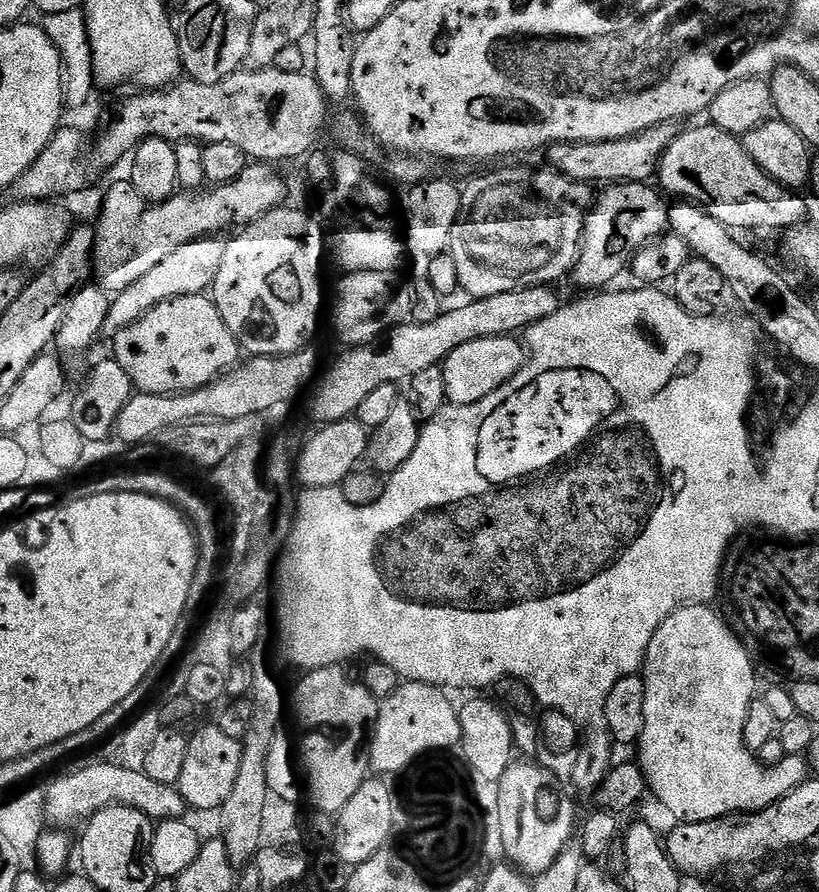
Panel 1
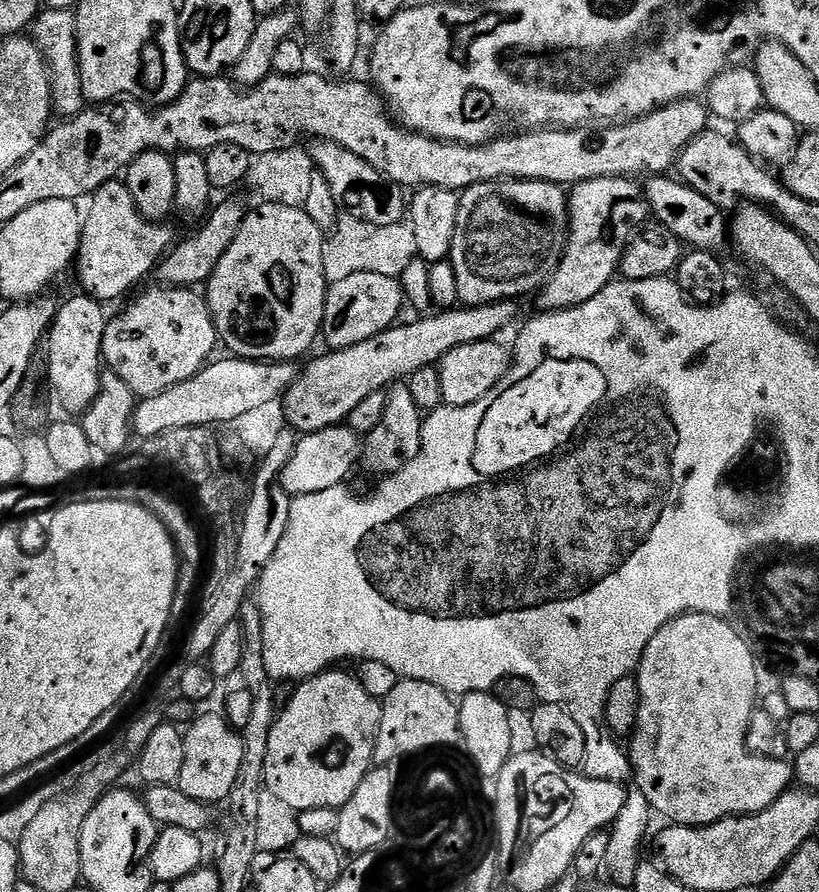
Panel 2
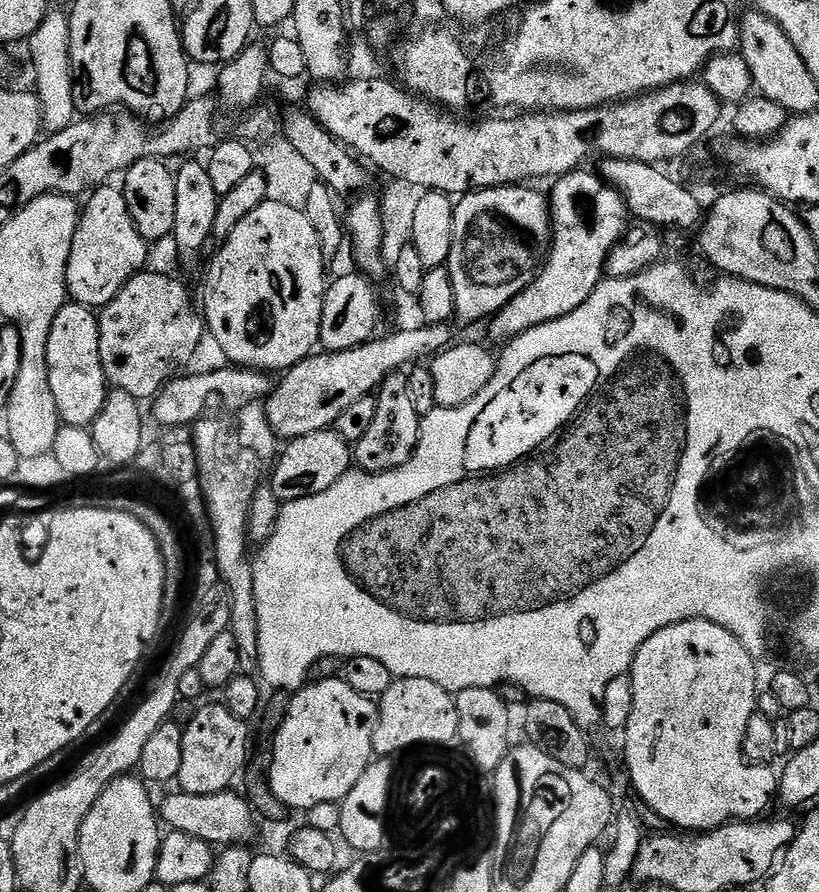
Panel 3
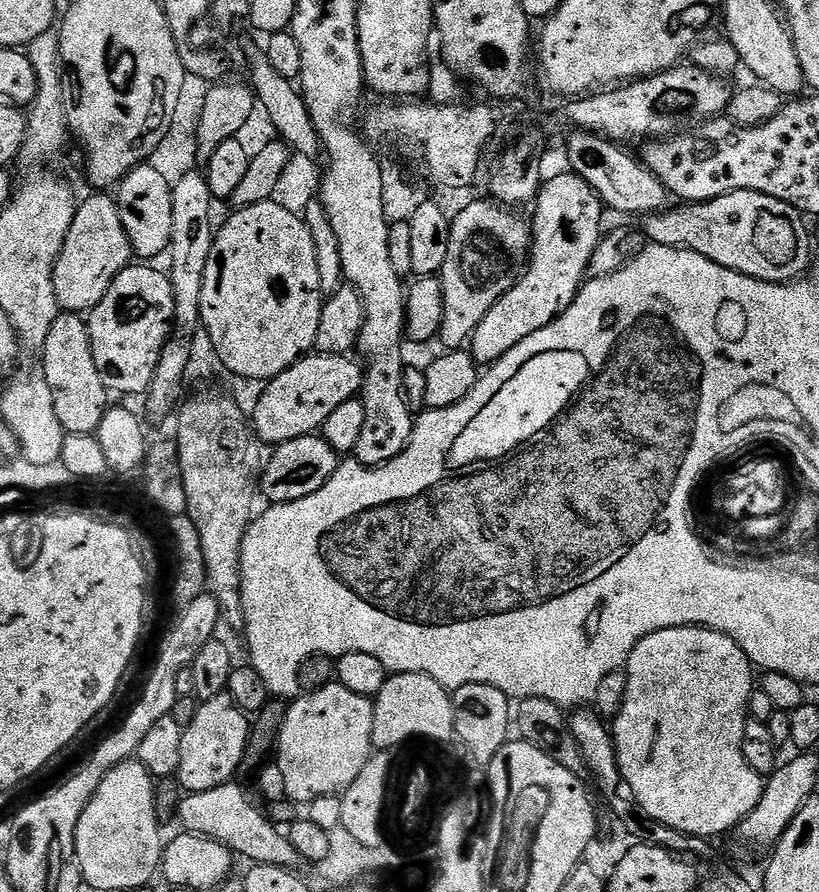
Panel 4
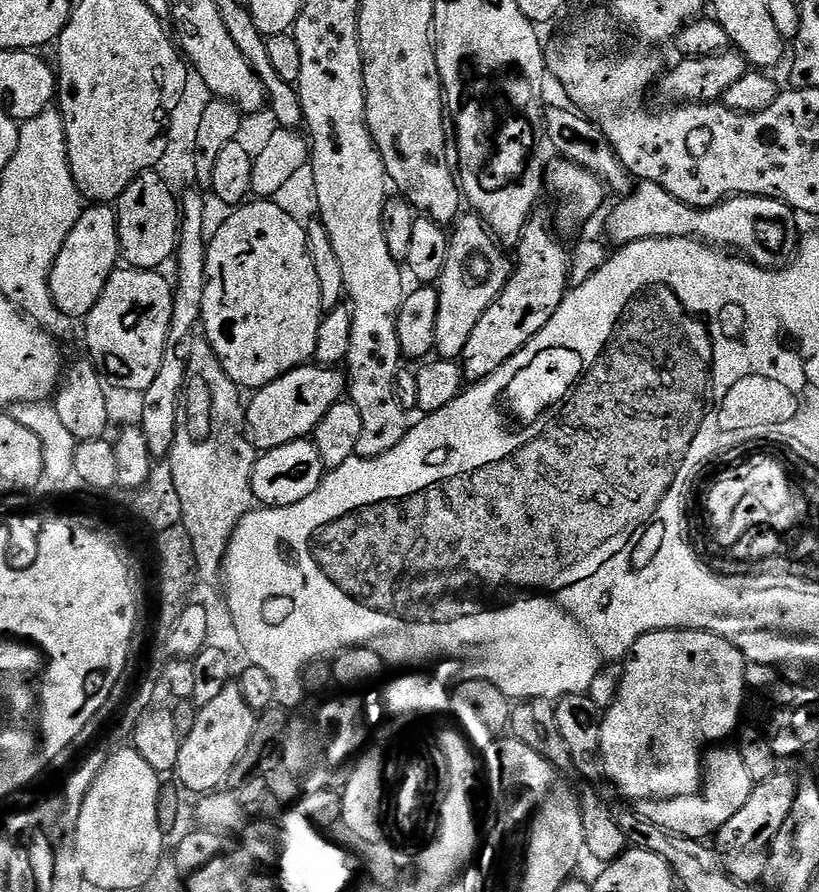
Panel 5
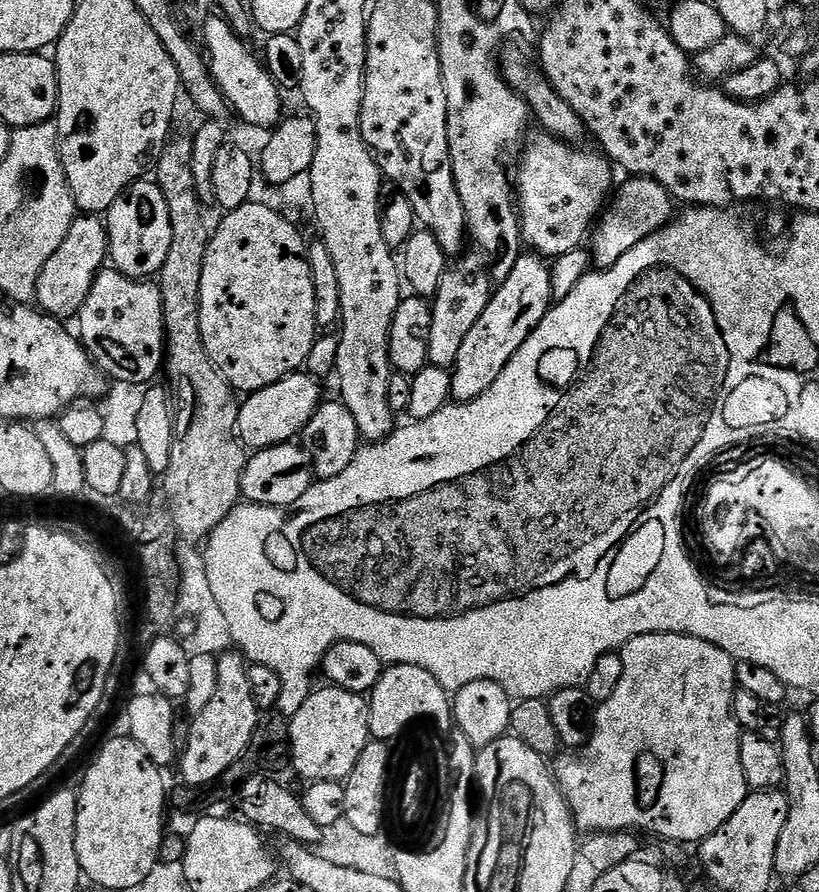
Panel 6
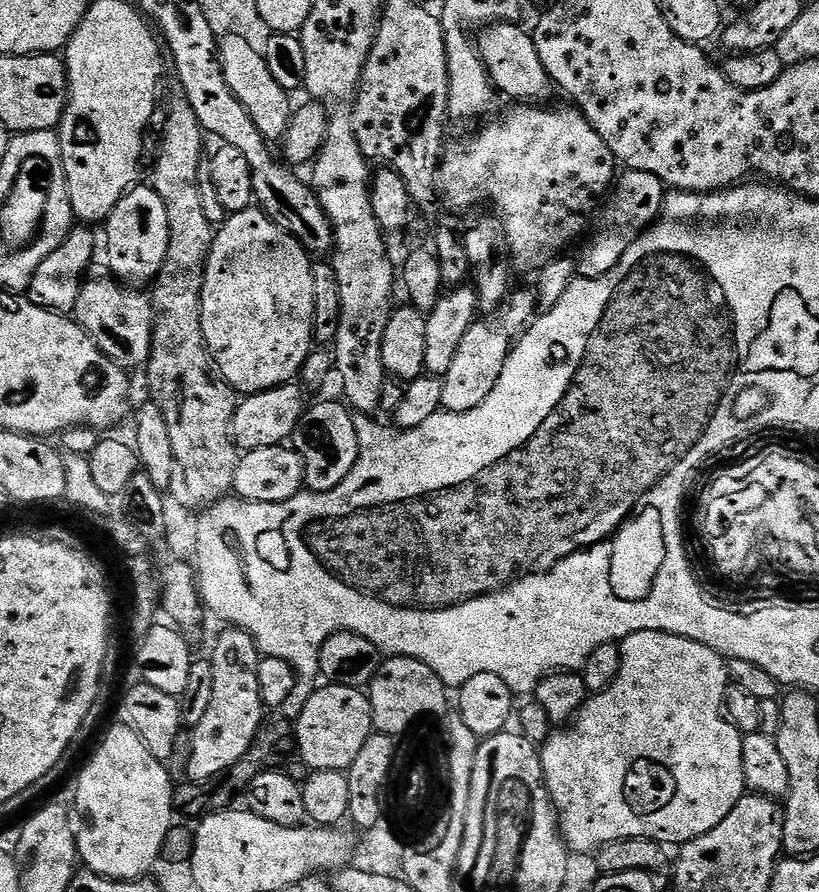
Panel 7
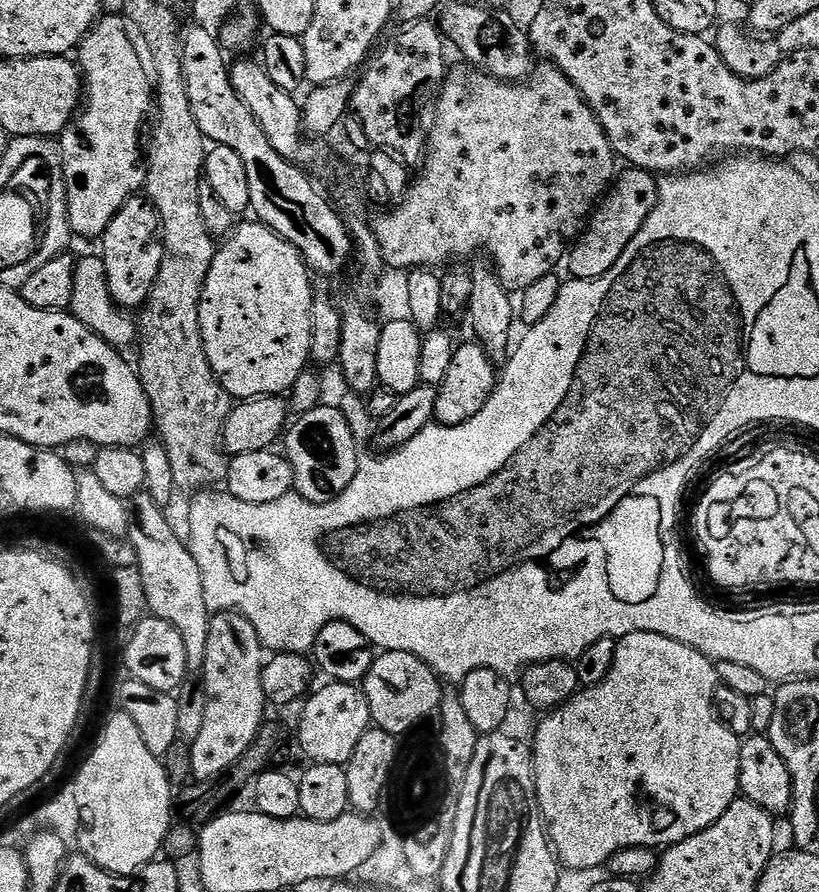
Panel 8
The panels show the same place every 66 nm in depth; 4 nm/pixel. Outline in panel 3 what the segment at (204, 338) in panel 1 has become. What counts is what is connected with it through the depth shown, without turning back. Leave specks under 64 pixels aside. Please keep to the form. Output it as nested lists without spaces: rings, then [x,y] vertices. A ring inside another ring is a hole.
[[[141,270],[130,277],[126,286],[99,313],[100,353],[109,385],[117,392],[130,394],[141,402],[151,401],[160,389],[177,375],[178,370],[196,352],[200,339],[206,336],[204,317],[192,305],[192,296],[180,280],[160,272]]]

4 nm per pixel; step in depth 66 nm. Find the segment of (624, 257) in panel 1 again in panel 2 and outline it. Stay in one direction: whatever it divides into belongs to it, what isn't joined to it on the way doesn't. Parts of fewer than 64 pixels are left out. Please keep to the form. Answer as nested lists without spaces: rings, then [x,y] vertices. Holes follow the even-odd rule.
[[[615,176],[614,178],[587,180],[575,185],[568,198],[568,215],[568,244],[564,248],[564,256],[560,259],[560,265],[556,267],[556,273],[538,292],[541,309],[544,310],[573,308],[582,302],[590,302],[594,294],[598,294],[606,285],[617,279],[624,252],[632,243],[634,233],[649,223],[650,209],[647,200],[642,195],[641,185],[635,179]]]

